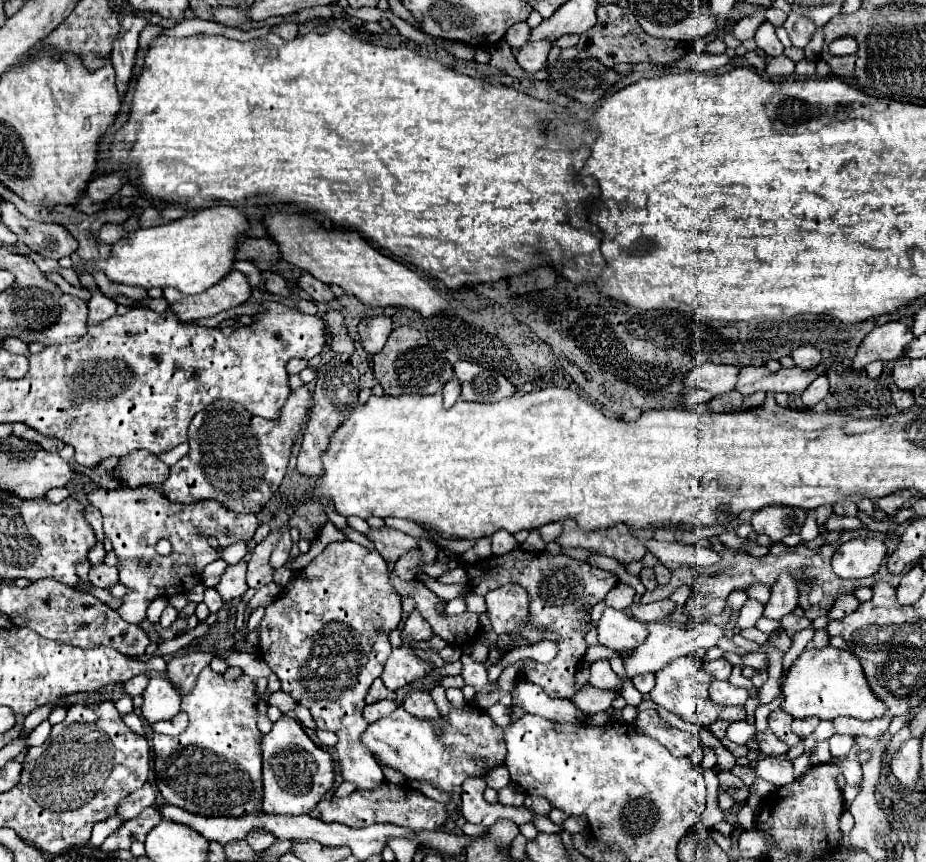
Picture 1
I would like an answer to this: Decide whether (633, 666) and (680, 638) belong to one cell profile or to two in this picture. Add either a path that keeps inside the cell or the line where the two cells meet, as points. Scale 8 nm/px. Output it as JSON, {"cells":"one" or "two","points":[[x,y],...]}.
{"cells":"one","points":[[658,656]]}

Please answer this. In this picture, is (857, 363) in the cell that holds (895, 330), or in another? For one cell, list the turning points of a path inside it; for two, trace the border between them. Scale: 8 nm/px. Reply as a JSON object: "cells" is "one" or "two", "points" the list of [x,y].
{"cells":"one","points":[[873,345]]}

